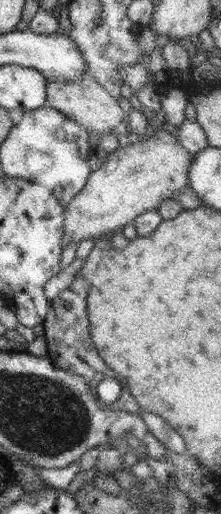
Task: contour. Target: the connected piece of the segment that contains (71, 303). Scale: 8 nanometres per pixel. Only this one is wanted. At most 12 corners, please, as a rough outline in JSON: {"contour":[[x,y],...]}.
{"contour":[[95,245],[44,319],[47,359],[94,393],[121,379],[89,333],[87,296],[104,252]]}

